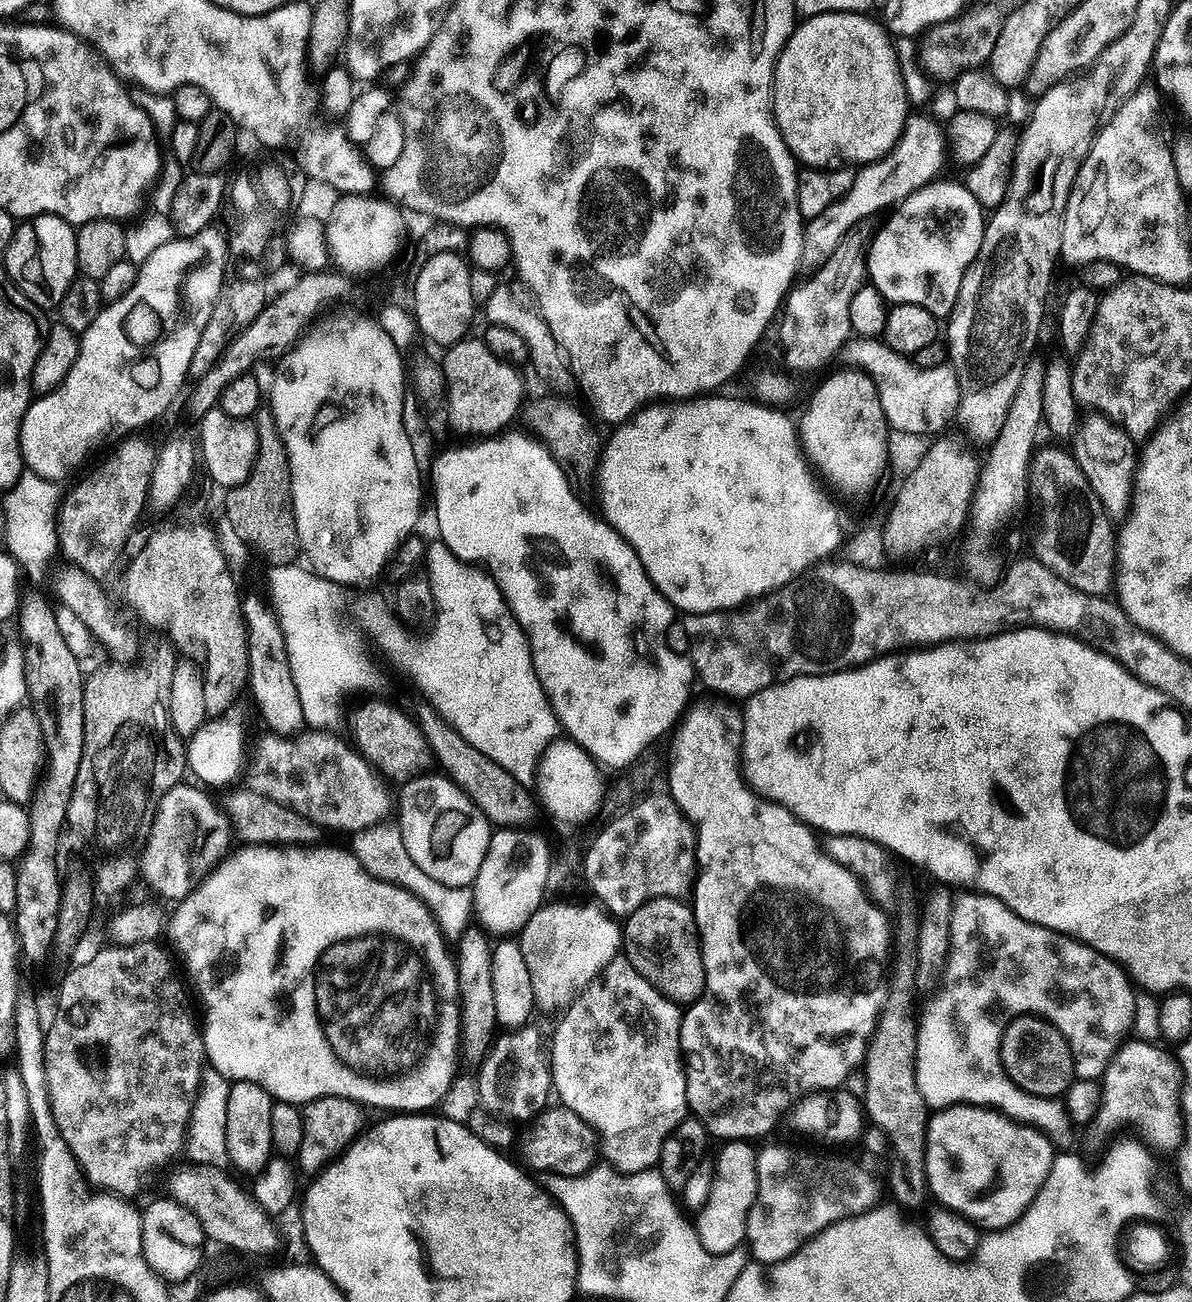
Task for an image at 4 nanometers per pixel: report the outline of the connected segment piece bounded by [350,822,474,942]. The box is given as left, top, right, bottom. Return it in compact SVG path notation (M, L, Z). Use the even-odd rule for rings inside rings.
M385 822L364 828L361 832L355 833L351 840L353 840L352 846L350 845L351 853L356 855L365 870L374 878L396 884L418 897L438 922L441 934L449 941L455 942L473 923L471 887L446 886L430 878L430 874L424 873L421 861L412 857L415 856L413 849L408 848L406 842L402 842L402 834L395 823Z

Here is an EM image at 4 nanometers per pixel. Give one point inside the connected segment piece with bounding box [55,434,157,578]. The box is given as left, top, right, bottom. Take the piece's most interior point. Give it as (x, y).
(93, 521)

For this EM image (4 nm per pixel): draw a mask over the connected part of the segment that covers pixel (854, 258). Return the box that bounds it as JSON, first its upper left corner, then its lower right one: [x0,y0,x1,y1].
[778,226,866,372]

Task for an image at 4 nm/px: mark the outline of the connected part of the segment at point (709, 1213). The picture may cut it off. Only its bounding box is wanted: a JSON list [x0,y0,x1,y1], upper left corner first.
[694,1140,758,1254]

